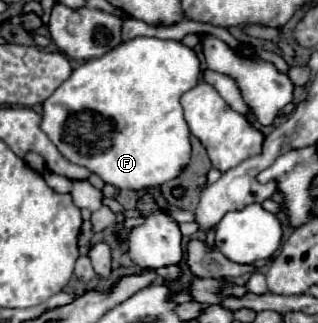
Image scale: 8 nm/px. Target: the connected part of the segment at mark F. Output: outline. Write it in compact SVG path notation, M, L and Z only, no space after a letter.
M128 40L100 58L80 64L72 76L58 86L58 90L44 102L42 130L64 154L64 158L86 166L106 184L138 192L160 186L180 176L190 160L190 130L184 120L180 96L198 84L200 72L196 52L184 46L180 40Z

